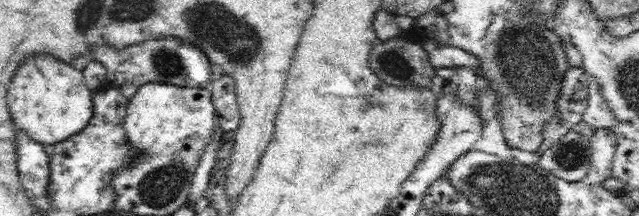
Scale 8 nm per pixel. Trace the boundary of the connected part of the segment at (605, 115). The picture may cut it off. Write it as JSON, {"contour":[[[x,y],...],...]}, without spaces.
{"contour":[[[588,75],[588,105],[582,114],[581,124],[591,125],[595,130],[599,128],[611,129],[617,124],[611,109],[602,97],[599,81]]]}

